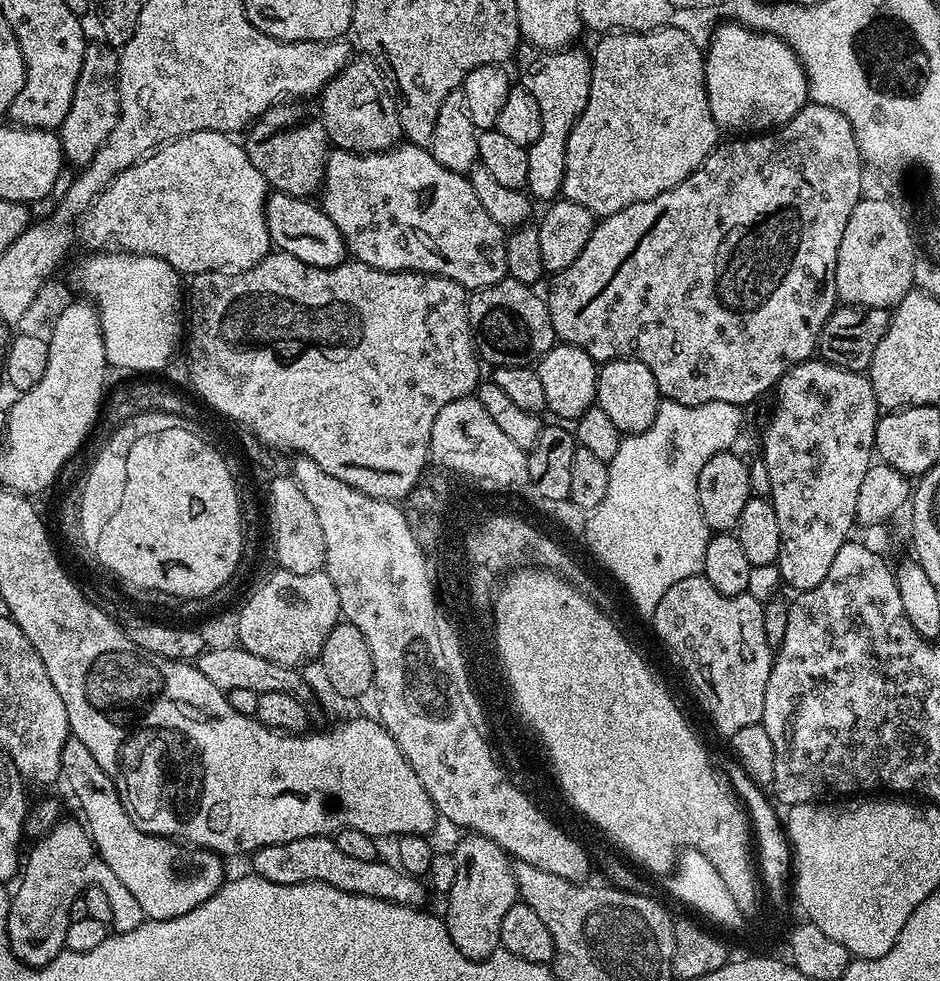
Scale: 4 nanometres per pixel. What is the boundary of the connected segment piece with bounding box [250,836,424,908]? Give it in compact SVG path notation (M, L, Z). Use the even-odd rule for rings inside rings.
M311 836L298 838L289 844L275 844L259 848L251 853L251 871L275 884L305 884L308 880L321 880L324 884L350 894L362 894L370 898L388 900L392 904L401 904L407 908L420 908L424 900L424 888L419 879L408 872L400 871L395 863L383 864L380 858L370 862L361 862L358 858L349 858L338 850L331 836Z

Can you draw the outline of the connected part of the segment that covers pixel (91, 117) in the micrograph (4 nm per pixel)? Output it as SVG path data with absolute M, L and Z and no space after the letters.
M103 42L89 43L84 50L82 70L74 86L74 102L70 102L70 114L61 122L58 135L64 159L70 165L89 164L114 130L120 117L120 57L117 49Z

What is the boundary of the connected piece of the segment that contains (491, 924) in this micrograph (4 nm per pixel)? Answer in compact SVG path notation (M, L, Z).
M475 834L461 836L464 837L451 853L457 870L454 884L446 893L448 913L443 913L442 919L462 955L471 960L485 960L500 948L502 918L506 918L510 906L518 903L513 861L490 838Z

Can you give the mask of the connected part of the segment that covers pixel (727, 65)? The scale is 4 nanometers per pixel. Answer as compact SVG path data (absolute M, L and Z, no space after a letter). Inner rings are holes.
M724 22L713 32L710 43L706 48L704 58L704 77L706 78L706 92L708 101L710 102L710 114L714 118L717 129L733 128L736 134L760 134L765 130L775 130L780 125L790 122L790 118L794 118L794 114L798 114L798 110L802 110L805 104L809 103L808 99L808 75L804 73L804 68L800 64L799 58L794 54L794 50L785 40L779 40L777 36L771 36L765 32L755 32L749 28L735 22Z

